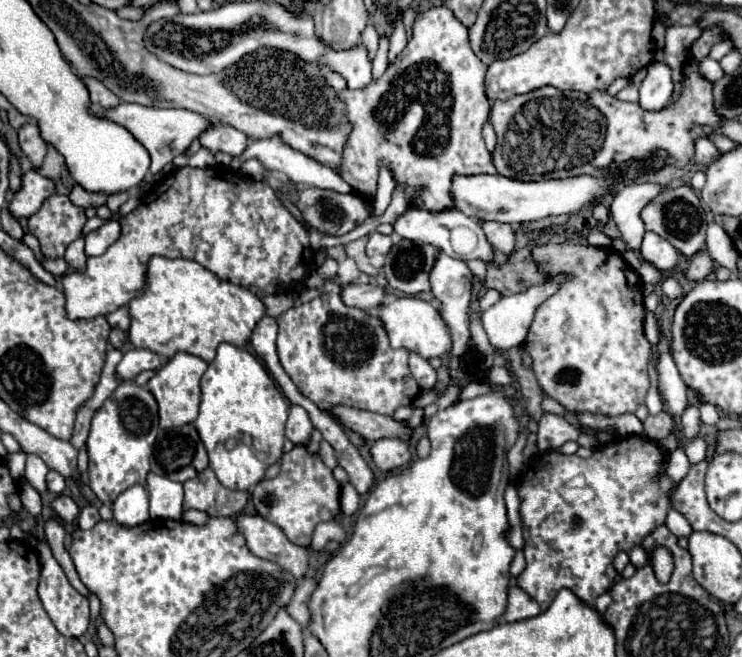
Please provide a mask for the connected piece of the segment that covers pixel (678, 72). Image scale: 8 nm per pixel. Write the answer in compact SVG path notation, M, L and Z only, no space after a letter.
M660 17L666 25L666 45L664 45L664 61L672 67L674 71L674 97L672 101L680 95L680 81L682 81L682 65L684 59L688 55L690 45L700 37L700 27L692 25L692 27L678 27L678 25L670 25L670 21L666 17Z

